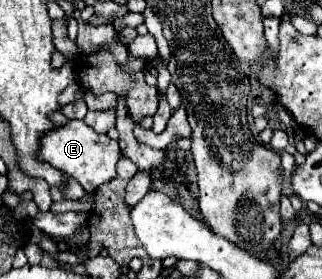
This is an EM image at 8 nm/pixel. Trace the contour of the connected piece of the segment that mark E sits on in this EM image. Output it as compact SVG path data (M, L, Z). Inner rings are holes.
M71 120L69 124L53 132L45 132L45 136L41 138L41 160L47 160L47 164L51 164L53 168L75 178L87 194L95 192L97 186L113 180L119 158L119 144L111 140L107 134L97 134L83 120Z

